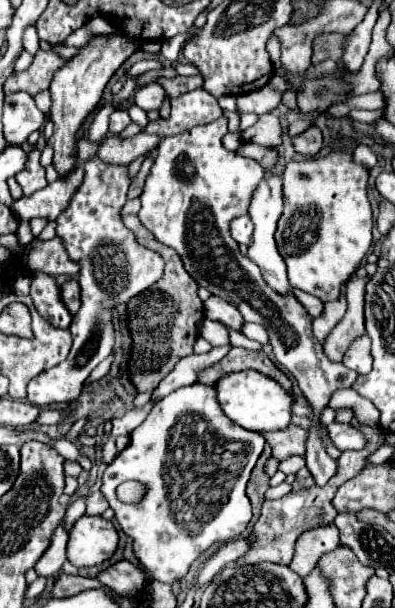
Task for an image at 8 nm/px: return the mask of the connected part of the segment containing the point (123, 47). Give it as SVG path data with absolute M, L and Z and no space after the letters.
M116 31L114 39L98 37L98 39L90 41L86 47L80 49L80 53L72 61L66 61L66 65L54 73L54 79L50 85L50 93L52 93L50 119L54 121L54 135L46 139L46 145L54 149L52 165L58 171L58 177L66 177L76 169L76 165L78 165L78 157L76 157L78 133L80 133L86 117L90 117L90 113L96 111L96 107L102 99L102 93L104 93L108 81L112 79L112 75L116 73L116 69L136 49L138 49L136 41L128 41L122 33Z

